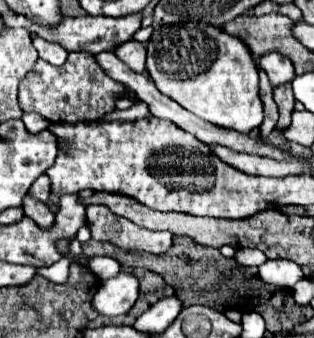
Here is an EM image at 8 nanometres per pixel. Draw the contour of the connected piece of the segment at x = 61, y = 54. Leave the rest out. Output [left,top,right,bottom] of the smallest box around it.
[33,36,69,66]

